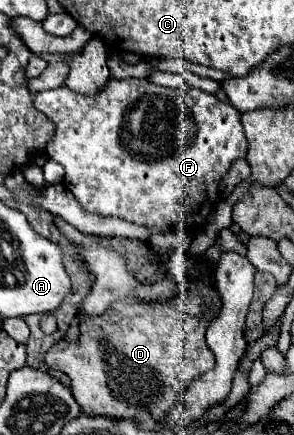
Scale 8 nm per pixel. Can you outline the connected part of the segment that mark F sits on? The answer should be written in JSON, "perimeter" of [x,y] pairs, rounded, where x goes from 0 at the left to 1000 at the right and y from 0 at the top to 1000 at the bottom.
{"perimeter":[[[374,177],[320,218],[265,214],[224,195],[122,214],[116,246],[190,287],[190,310],[156,352],[224,389],[224,430],[238,430],[279,480],[490,517],[510,540],[605,522],[626,499],[639,499],[639,531],[680,531],[748,467],[748,416],[803,366],[837,361],[844,329],[816,287],[816,255],[646,195],[585,205],[503,182]]]}

